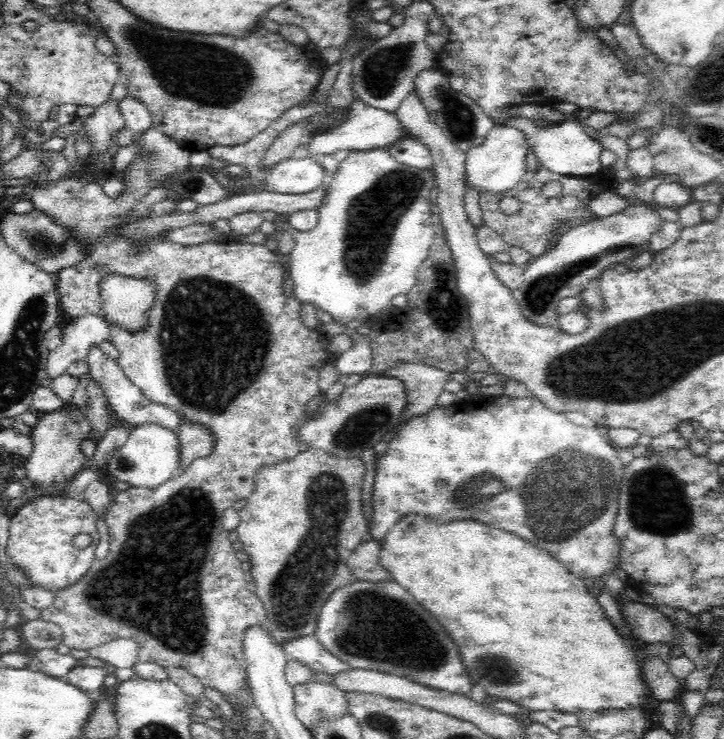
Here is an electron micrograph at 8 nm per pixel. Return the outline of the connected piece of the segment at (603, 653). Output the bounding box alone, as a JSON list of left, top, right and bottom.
[379,518,651,715]

